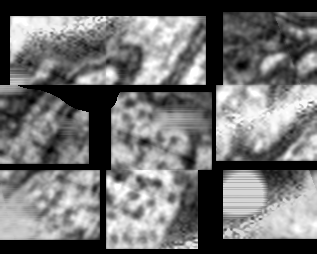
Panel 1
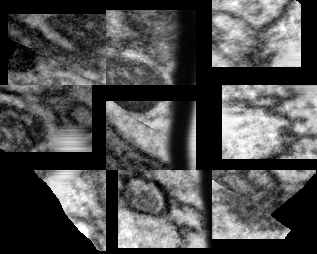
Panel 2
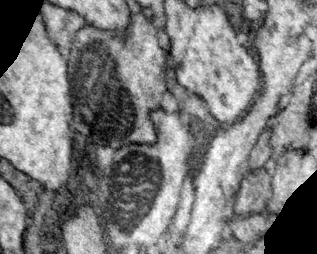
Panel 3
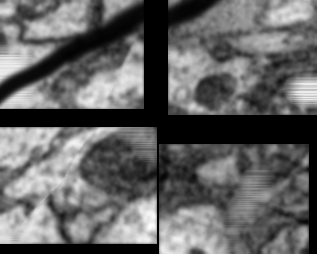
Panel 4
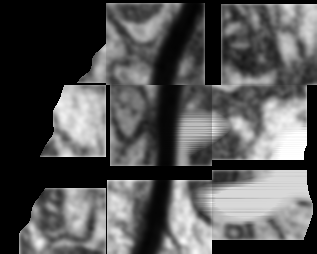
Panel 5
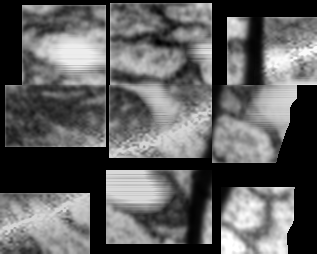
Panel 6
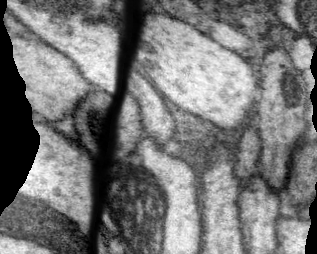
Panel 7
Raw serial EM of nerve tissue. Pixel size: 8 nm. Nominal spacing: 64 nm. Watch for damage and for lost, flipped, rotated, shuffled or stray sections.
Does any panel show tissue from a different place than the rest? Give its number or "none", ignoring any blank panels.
1

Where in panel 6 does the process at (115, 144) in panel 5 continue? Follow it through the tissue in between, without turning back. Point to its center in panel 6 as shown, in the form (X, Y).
(180, 36)

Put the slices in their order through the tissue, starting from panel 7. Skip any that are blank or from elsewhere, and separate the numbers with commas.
7, 6, 3, 2, 4, 5

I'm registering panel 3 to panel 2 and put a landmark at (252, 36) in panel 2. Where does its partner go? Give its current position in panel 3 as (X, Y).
(91, 14)

